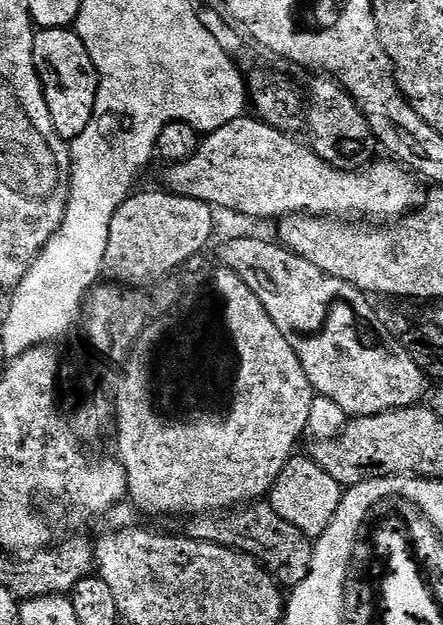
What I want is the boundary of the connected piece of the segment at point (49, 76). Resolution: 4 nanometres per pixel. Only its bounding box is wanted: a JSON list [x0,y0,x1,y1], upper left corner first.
[34,27,100,141]

